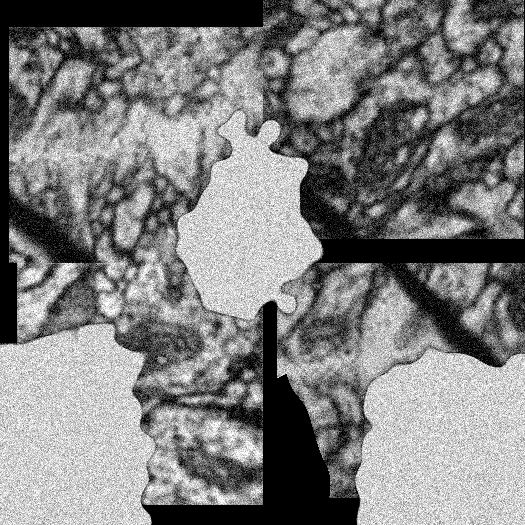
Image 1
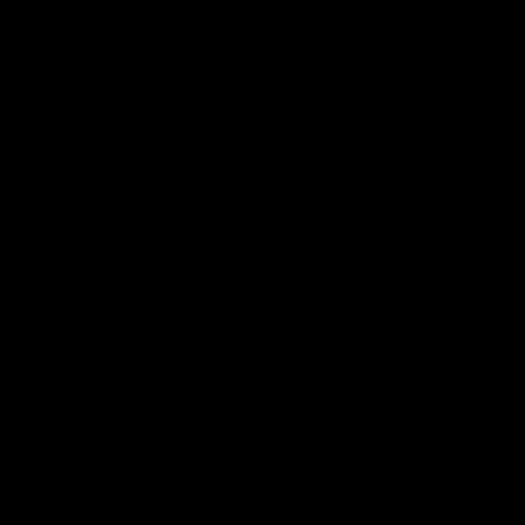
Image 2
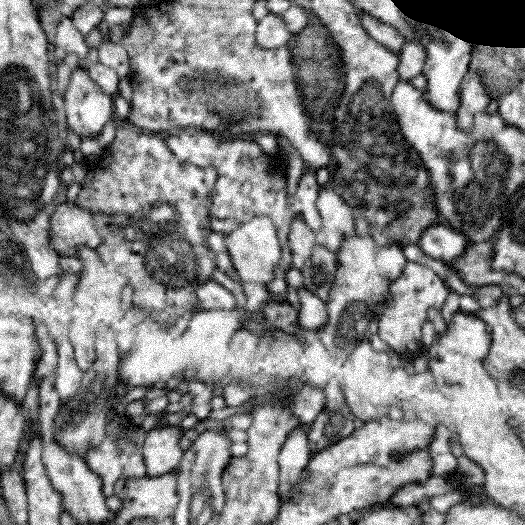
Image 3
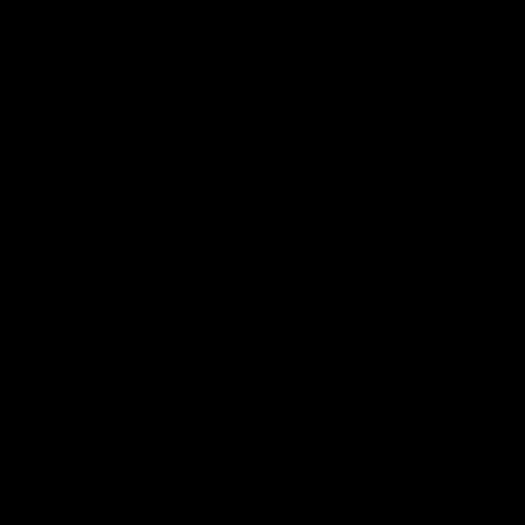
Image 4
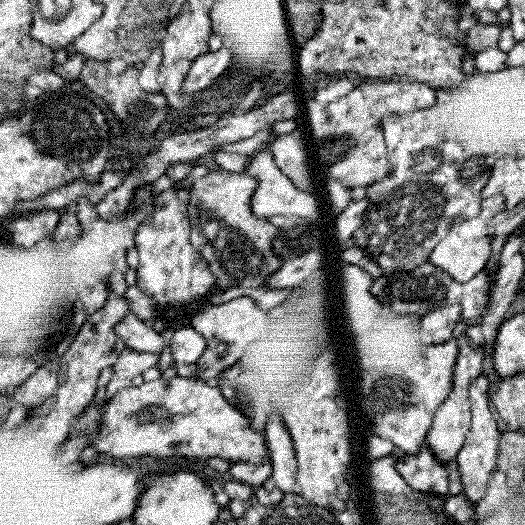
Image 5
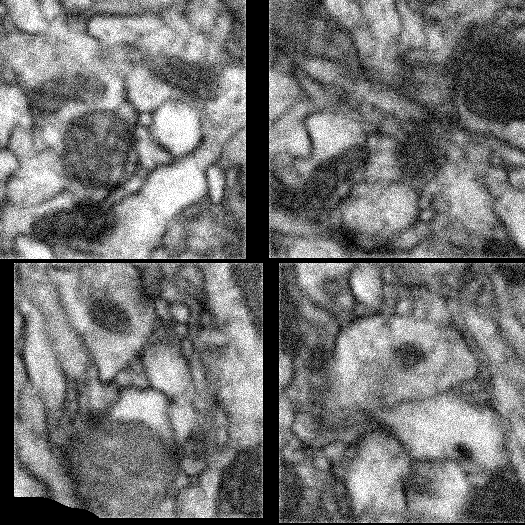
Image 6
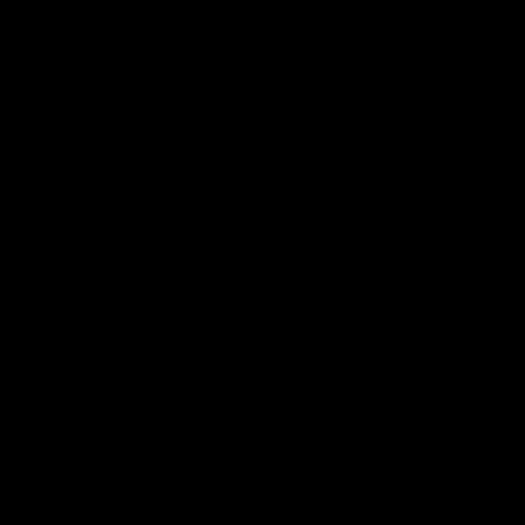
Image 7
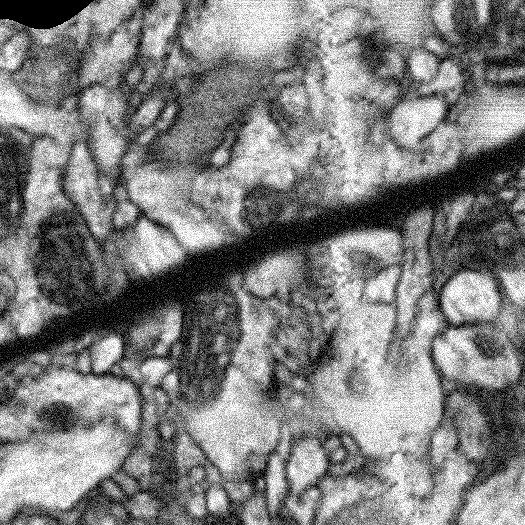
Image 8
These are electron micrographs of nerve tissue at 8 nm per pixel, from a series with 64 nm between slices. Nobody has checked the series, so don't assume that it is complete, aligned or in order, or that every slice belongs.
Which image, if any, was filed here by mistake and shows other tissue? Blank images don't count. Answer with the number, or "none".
none

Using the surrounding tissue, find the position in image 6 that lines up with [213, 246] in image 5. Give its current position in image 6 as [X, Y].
[338, 183]

